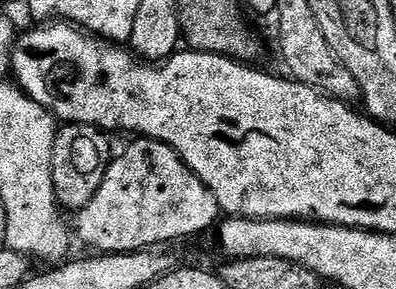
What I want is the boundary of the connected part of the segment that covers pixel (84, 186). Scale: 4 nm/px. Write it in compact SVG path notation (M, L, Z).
M64 124L57 131L54 150L52 151L52 173L54 174L54 190L56 203L61 209L79 210L85 208L98 194L102 182L106 178L106 170L114 159L114 151L108 145L109 133L85 124Z

